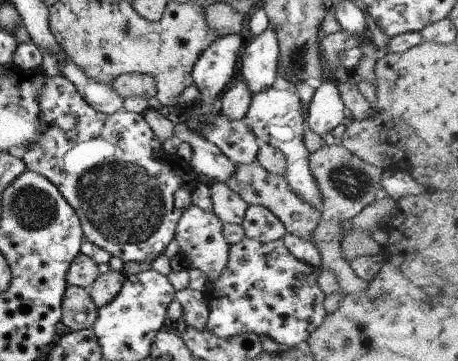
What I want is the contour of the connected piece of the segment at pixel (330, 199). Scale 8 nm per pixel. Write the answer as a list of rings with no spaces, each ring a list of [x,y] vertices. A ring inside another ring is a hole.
[[[324,145],[318,151],[309,156],[309,167],[312,176],[316,179],[320,195],[324,199],[320,207],[321,219],[314,231],[312,231],[312,242],[315,244],[320,255],[320,270],[332,272],[340,285],[340,294],[356,295],[362,293],[369,281],[362,281],[354,274],[349,262],[344,259],[342,251],[342,225],[350,222],[359,215],[368,205],[377,201],[383,192],[382,173],[384,168],[362,161],[360,157],[352,155],[344,145]]]

